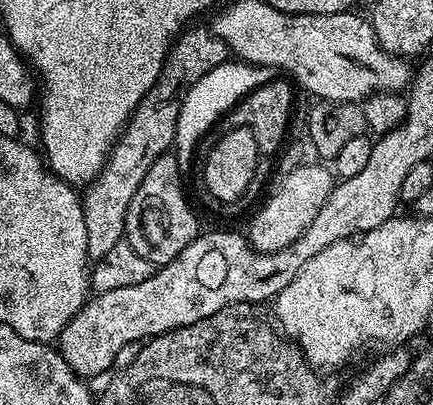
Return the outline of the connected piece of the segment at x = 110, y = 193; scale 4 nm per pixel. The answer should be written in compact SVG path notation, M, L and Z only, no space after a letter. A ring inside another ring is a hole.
M211 28L191 29L181 32L178 39L173 40L160 77L144 96L142 103L138 103L131 119L124 126L124 132L108 155L104 170L83 190L89 258L103 259L113 251L116 244L125 240L126 211L130 211L134 194L137 193L138 187L142 187L142 179L146 179L146 171L150 171L154 159L173 148L181 101L188 89L194 87L194 83L202 79L208 71L229 60L230 50L227 43L218 39L218 35L214 35Z

